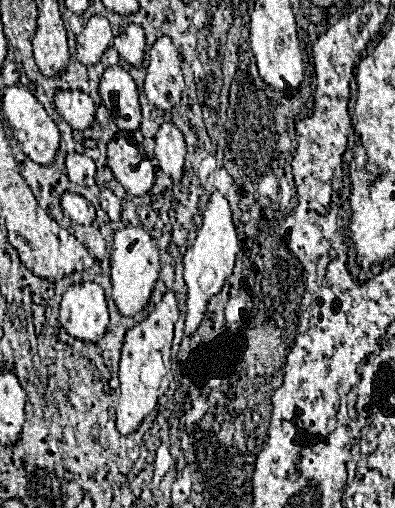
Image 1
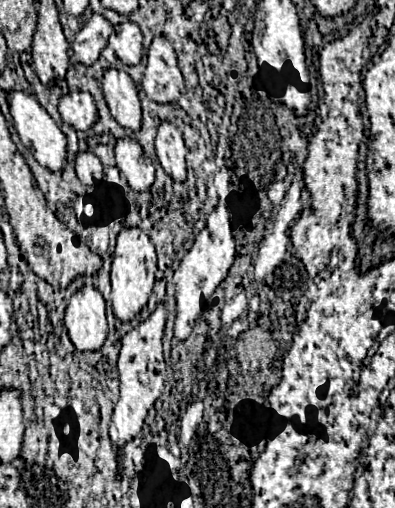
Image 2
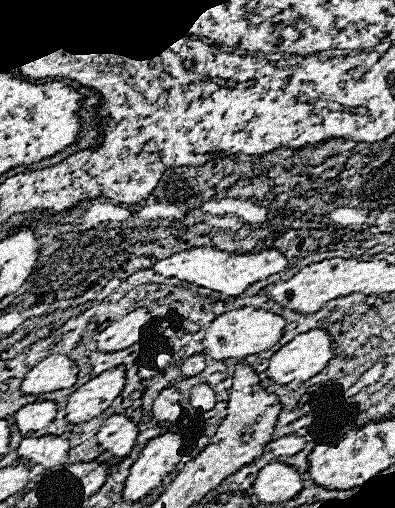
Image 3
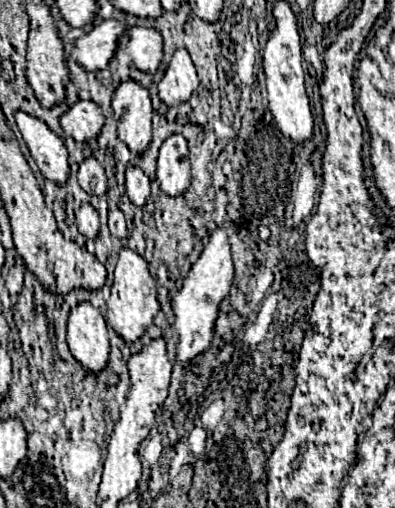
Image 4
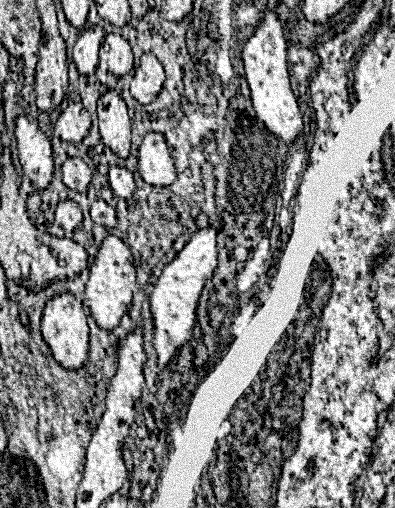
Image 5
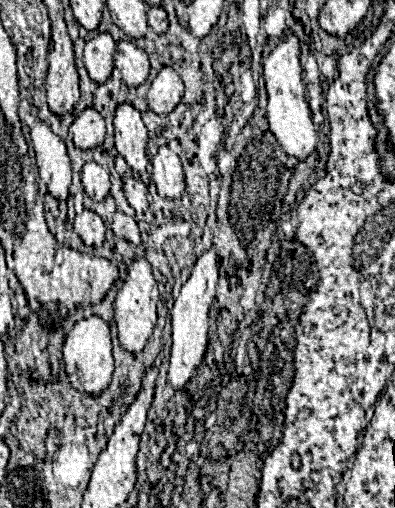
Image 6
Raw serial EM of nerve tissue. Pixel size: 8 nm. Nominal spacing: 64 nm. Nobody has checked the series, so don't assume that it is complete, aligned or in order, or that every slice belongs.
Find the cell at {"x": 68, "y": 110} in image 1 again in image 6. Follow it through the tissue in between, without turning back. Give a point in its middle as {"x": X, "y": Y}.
{"x": 88, "y": 130}

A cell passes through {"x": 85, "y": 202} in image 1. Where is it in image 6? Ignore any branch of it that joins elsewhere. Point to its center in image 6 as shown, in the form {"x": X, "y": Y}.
{"x": 91, "y": 228}

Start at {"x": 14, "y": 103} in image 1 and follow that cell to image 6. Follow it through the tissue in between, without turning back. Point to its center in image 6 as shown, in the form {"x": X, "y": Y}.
{"x": 55, "y": 167}

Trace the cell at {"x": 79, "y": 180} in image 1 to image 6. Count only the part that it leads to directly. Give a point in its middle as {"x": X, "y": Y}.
{"x": 96, "y": 182}

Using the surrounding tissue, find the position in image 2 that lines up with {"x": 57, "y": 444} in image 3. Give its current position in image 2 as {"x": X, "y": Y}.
{"x": 93, "y": 58}

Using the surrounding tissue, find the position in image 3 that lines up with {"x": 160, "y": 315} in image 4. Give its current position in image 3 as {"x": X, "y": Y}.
{"x": 253, "y": 301}

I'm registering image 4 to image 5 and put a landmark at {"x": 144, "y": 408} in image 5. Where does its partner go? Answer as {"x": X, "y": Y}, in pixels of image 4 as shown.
{"x": 165, "y": 414}

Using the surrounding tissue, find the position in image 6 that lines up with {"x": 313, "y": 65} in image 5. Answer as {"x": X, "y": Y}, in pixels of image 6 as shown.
{"x": 329, "y": 73}

